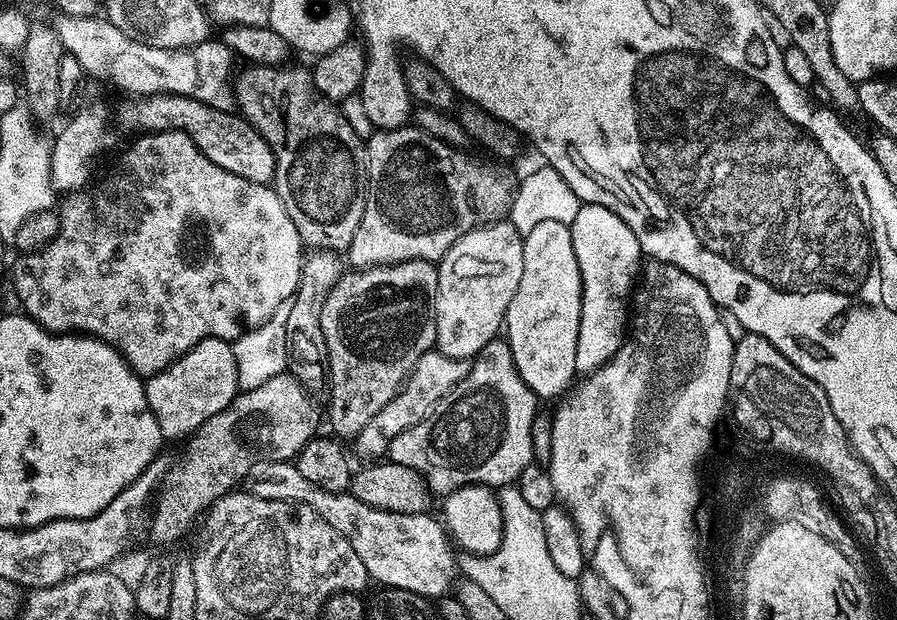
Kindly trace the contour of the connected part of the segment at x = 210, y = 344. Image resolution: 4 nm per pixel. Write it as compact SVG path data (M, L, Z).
M206 338L198 342L186 354L182 354L169 368L164 368L160 372L155 372L152 376L144 380L144 389L146 390L146 402L158 422L158 430L162 430L165 441L171 440L183 441L206 422L206 418L214 418L238 394L238 366L235 364L233 345L226 340L218 338Z

